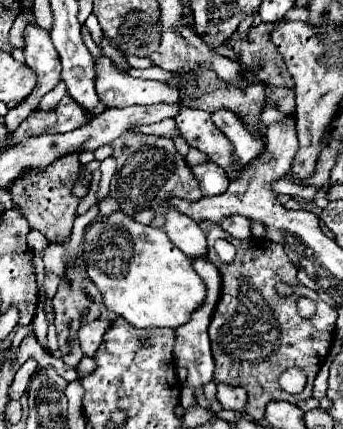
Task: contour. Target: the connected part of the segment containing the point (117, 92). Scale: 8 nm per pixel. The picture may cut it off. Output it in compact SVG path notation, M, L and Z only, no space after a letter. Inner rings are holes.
M108 57L96 61L96 91L106 107L178 103L180 91L162 81L134 79L118 71Z

